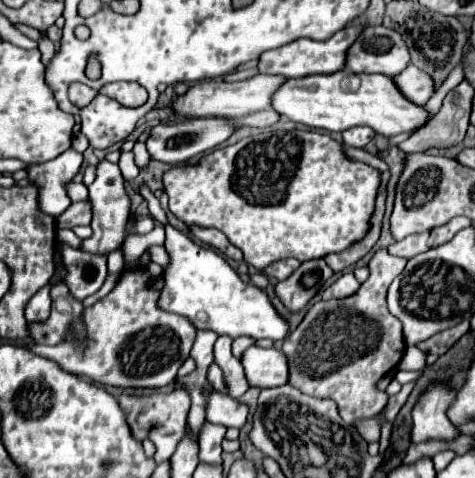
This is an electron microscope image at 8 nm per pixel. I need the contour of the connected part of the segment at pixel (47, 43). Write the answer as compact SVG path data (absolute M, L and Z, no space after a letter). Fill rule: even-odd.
M43 34L43 40L39 42L39 52L41 52L41 60L43 60L43 64L47 66L47 64L51 64L51 56L55 54L55 46L53 46L53 42Z

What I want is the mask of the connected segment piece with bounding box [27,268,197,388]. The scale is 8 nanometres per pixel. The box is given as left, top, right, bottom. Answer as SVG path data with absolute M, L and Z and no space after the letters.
M147 268L123 270L117 286L103 300L83 312L89 334L83 352L73 344L73 336L67 336L67 340L57 346L33 344L27 348L39 356L55 360L65 372L85 376L103 386L163 388L177 378L179 366L189 358L197 330L191 320L163 312L157 300L159 290L153 288Z

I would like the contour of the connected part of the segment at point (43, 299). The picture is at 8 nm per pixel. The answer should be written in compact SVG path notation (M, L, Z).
M53 284L43 286L25 306L25 318L27 322L43 322L47 320L49 312L51 312L51 288Z

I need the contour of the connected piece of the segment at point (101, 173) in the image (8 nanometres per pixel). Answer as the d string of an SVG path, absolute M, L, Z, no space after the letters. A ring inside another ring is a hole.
M101 160L97 164L95 182L89 186L89 198L93 202L93 222L91 222L93 236L85 238L85 240L79 240L71 230L57 230L57 241L69 244L73 248L81 248L83 252L107 256L107 254L121 248L121 244L125 240L125 234L127 234L125 226L127 226L127 220L129 220L129 196L125 192L123 176L121 176L121 170L119 170L117 164L113 164L109 160Z

